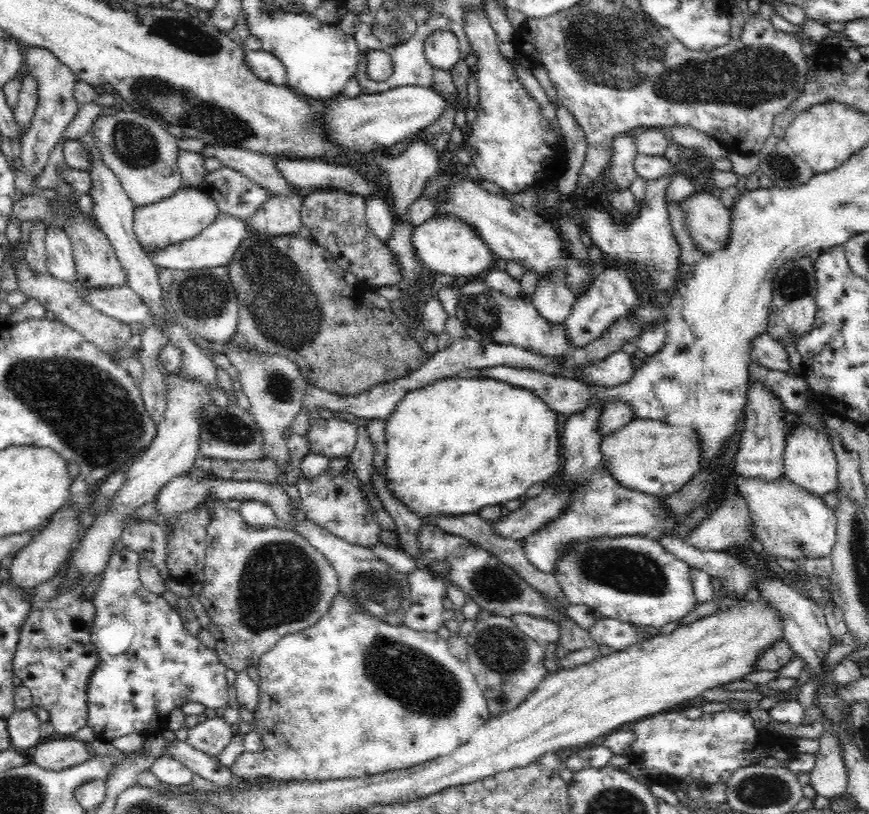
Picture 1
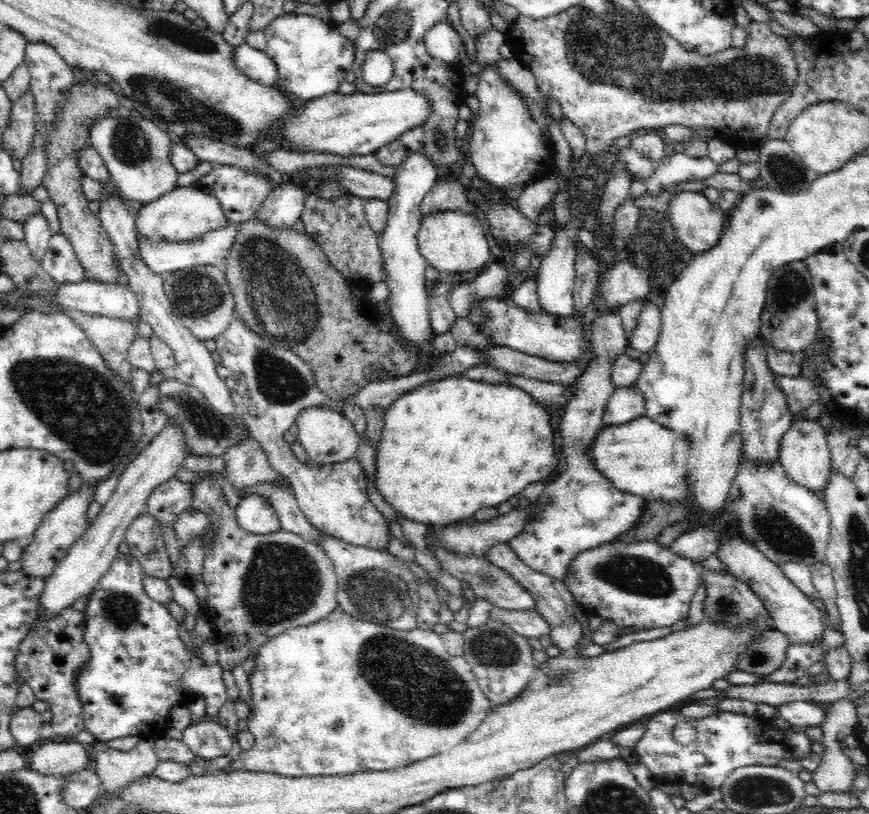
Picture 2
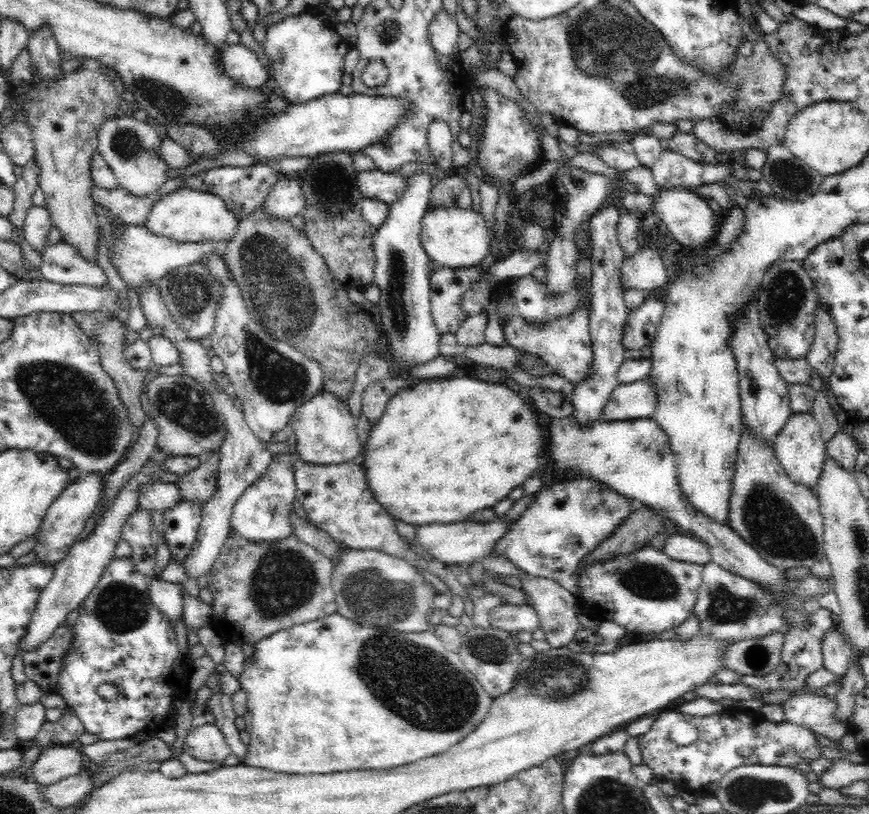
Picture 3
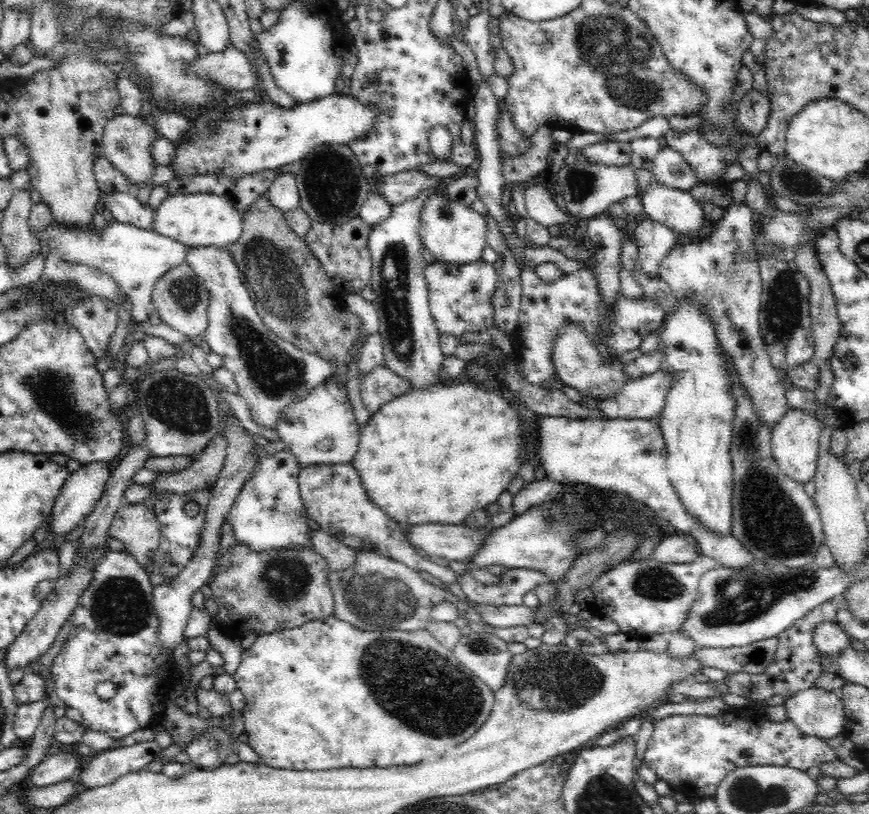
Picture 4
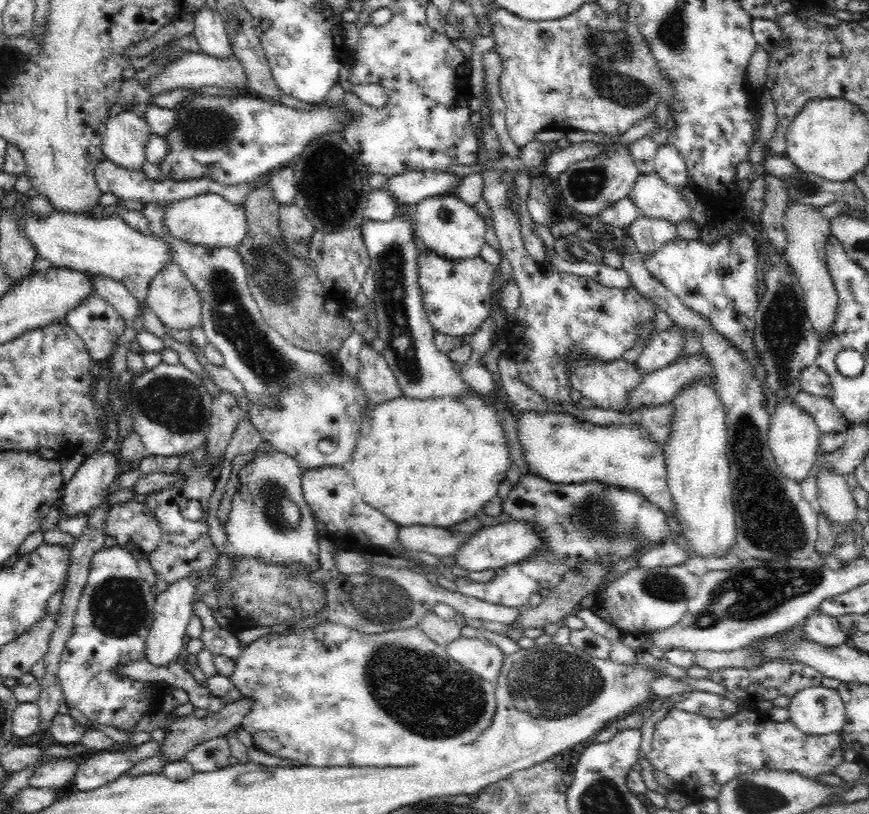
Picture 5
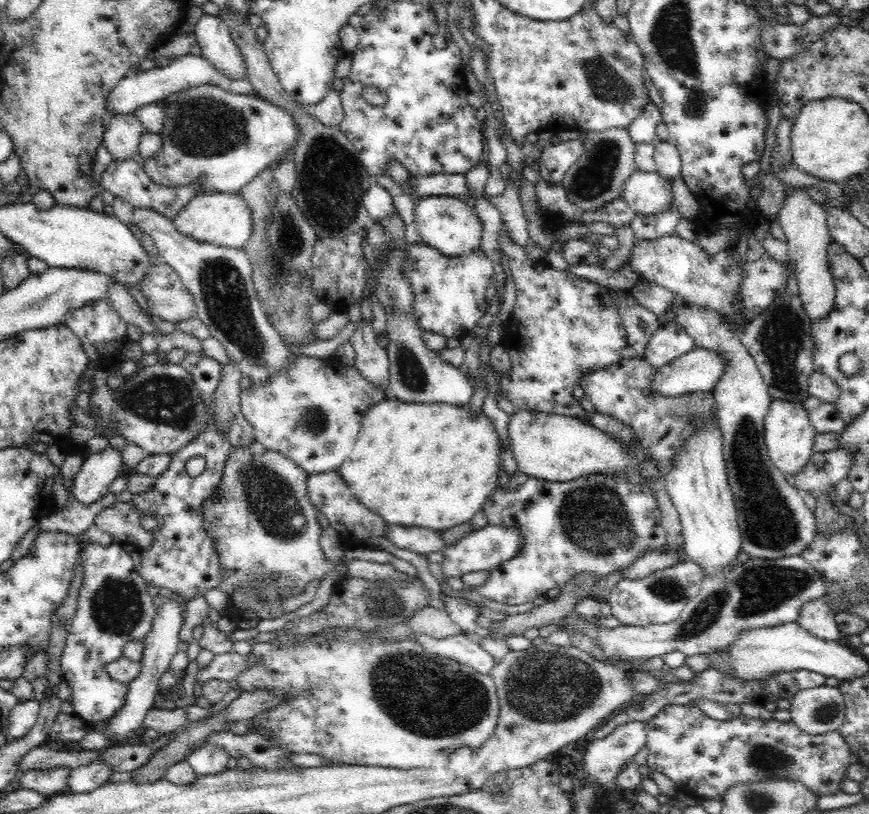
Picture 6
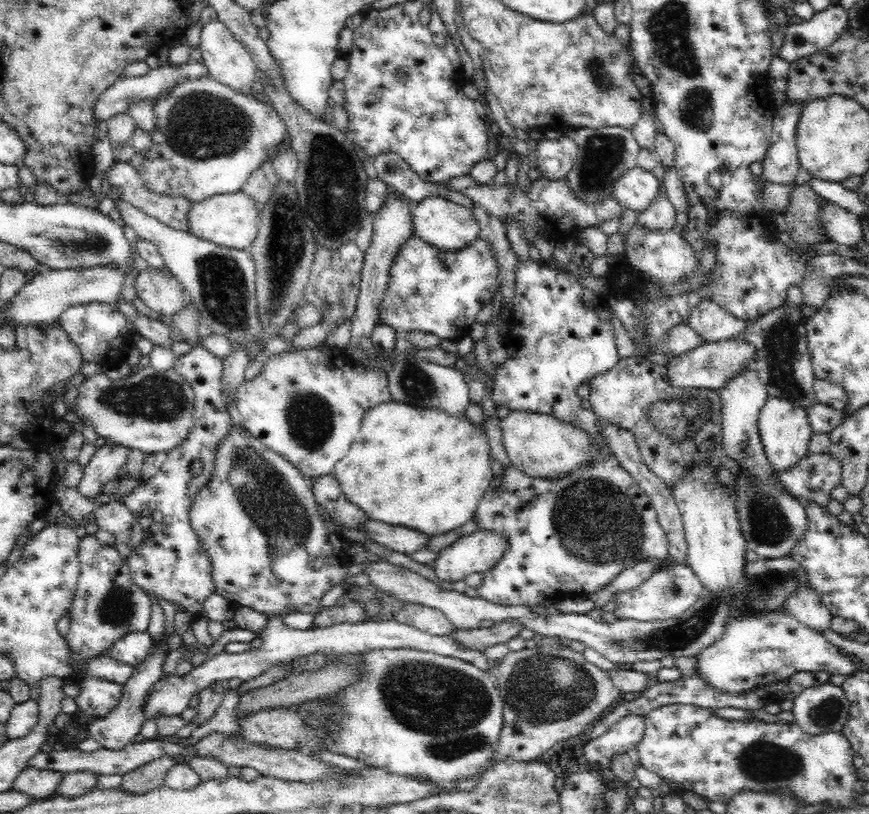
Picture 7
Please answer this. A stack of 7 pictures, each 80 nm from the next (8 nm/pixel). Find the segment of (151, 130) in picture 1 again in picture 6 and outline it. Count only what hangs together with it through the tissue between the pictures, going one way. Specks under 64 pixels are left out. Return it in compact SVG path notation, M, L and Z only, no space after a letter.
M132 113L115 114L103 132L103 143L110 150L113 160L127 160L138 151L140 134L145 132Z

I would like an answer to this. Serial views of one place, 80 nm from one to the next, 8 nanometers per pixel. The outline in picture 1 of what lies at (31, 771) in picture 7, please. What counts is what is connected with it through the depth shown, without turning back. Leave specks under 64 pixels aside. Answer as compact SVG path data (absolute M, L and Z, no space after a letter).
M74 738L50 739L36 746L30 762L54 772L82 764L92 756L88 744Z

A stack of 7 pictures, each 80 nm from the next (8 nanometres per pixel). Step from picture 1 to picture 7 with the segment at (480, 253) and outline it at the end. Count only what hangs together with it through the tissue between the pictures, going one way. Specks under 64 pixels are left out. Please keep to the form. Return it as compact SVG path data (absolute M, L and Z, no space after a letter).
M444 197L425 198L414 205L412 213L414 234L441 251L460 251L480 236L480 227L472 212Z

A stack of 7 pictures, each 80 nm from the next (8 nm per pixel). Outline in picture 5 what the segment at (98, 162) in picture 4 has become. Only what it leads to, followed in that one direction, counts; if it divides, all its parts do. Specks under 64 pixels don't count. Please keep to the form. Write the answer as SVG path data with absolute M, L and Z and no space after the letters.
M104 159L101 163L97 164L95 170L95 179L97 180L97 185L99 189L104 192L111 192L114 196L117 196L118 199L127 200L127 201L140 201L143 206L148 203L158 202L158 205L162 207L162 210L168 208L169 205L172 205L174 201L186 200L189 197L195 197L198 195L205 195L208 193L219 194L224 196L230 204L243 204L248 190L252 186L257 186L260 182L270 181L270 173L266 173L256 181L249 183L226 186L222 183L218 183L214 180L210 180L206 177L185 181L175 181L175 180L154 180L146 176L144 171L132 171L128 168L121 167L119 164L114 164L111 160Z

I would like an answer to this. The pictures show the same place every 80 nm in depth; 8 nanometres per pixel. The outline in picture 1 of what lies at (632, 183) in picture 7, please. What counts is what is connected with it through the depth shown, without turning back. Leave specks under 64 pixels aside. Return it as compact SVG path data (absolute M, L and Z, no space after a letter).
M708 187L701 188L682 201L686 213L686 228L701 253L719 251L730 235L730 210L710 194Z

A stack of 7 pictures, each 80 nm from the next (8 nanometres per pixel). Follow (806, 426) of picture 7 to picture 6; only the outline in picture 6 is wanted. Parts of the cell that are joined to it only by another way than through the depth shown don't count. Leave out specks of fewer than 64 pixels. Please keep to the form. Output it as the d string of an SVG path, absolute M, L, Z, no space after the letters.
M774 398L768 404L763 427L764 443L772 463L780 469L787 480L790 480L792 476L800 472L813 454L813 441L817 433L810 422L806 409L800 403Z

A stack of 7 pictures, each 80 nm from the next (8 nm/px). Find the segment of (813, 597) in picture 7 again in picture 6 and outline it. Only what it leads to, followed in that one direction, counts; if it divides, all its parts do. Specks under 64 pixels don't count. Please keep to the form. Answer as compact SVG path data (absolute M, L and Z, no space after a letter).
M812 598L800 606L796 622L810 634L824 640L840 640L845 637L836 626L835 611L824 598Z

